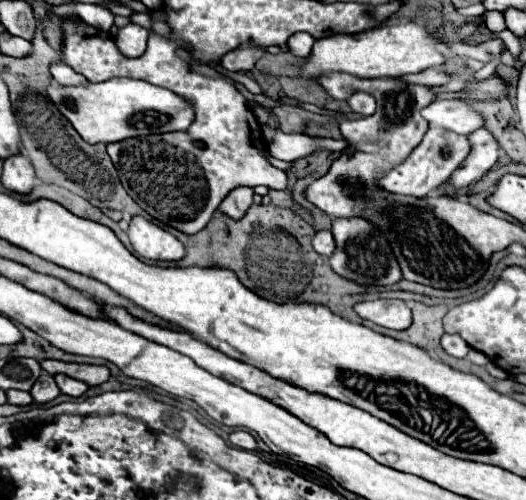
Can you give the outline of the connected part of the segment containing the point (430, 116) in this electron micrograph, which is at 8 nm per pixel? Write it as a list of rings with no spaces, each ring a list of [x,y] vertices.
[[[434,100],[420,112],[430,126],[446,128],[458,134],[470,134],[482,126],[480,114],[462,100]]]

